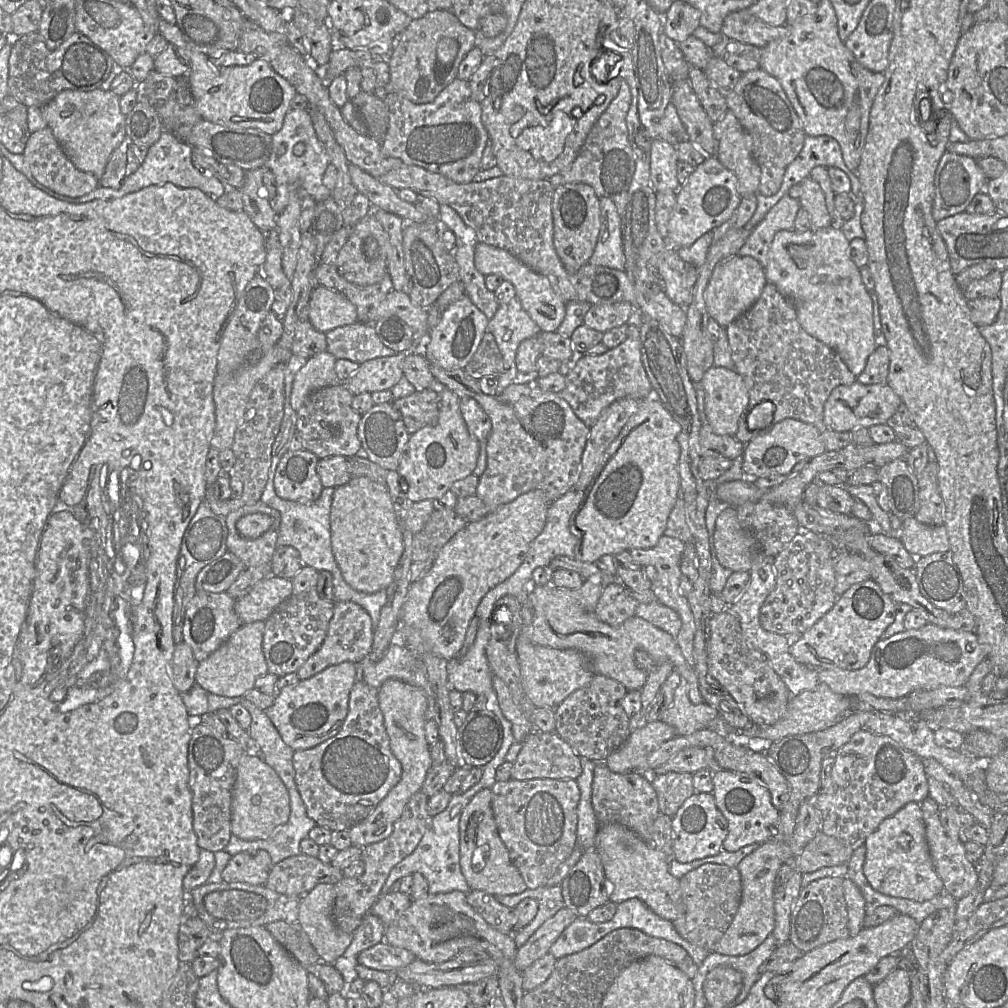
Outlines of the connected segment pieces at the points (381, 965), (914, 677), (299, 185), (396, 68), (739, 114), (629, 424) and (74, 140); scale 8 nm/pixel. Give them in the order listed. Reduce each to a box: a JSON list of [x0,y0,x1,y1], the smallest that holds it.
[[357,941,417,974],[817,623,986,699],[265,109,332,215],[379,10,476,104],[725,68,805,196],[569,396,681,563],[42,90,126,177]]

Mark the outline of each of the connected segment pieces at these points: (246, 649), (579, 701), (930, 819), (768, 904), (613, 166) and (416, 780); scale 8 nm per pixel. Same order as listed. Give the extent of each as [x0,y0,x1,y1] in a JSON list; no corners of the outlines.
[[195,621,268,697],[554,675,630,762],[920,796,978,900],[713,800,822,956],[548,79,635,220],[349,678,432,847]]

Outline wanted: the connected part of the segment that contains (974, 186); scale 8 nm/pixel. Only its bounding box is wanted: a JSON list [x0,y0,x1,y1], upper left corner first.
[933,150,987,222]

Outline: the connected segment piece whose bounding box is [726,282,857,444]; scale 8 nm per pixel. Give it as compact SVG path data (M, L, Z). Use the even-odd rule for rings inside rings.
M767 282L757 302L732 322L726 332L736 371L743 378L749 393L748 408L740 418L735 434L737 440L748 444L786 418L809 423L821 433L827 430L824 422L827 398L837 386L853 384L857 376L833 349L801 327L795 306L774 284ZM763 401L774 404L773 419L766 428L750 430L746 424L746 414Z

